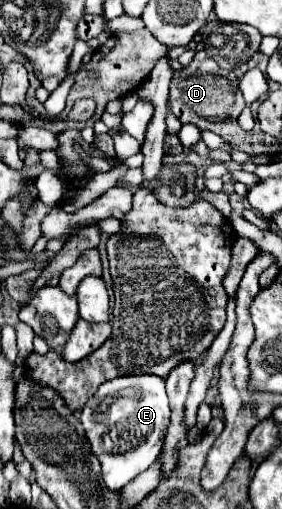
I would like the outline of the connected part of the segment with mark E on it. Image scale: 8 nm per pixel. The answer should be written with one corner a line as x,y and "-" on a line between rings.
156,375
114,377
102,383
96,395
88,399
80,421
92,443
92,451
100,459
104,483
108,489
116,491
146,471
162,449
164,433
170,421
164,379

